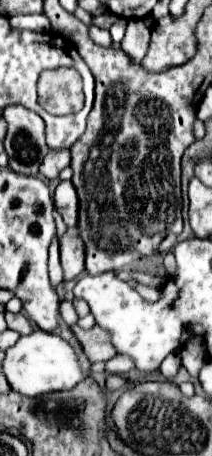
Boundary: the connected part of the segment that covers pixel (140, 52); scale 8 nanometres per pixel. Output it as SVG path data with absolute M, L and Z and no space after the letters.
M130 19L120 47L130 57L130 61L134 65L138 65L142 61L142 57L146 55L148 41L150 41L150 29L144 25L144 21L142 19Z

